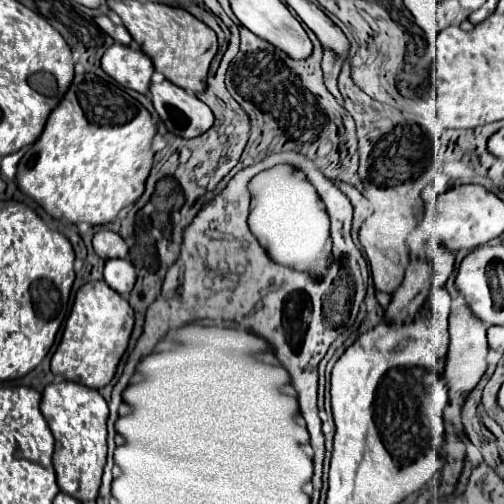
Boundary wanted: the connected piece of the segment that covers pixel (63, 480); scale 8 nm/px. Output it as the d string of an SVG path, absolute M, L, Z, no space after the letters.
M57 381L45 387L41 413L55 437L53 467L57 471L57 483L63 493L83 501L97 499L103 467L107 461L107 401L99 391L79 385L75 381Z

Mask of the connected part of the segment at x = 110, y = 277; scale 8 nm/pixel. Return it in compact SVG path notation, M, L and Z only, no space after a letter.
M109 259L105 263L105 281L123 297L129 297L137 281L137 269L127 259Z

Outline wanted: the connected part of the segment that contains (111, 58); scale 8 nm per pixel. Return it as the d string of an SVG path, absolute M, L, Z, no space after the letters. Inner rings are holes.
M115 43L109 47L101 59L103 71L113 77L123 87L137 93L149 93L149 79L153 73L153 63L143 51L135 51L127 45Z

